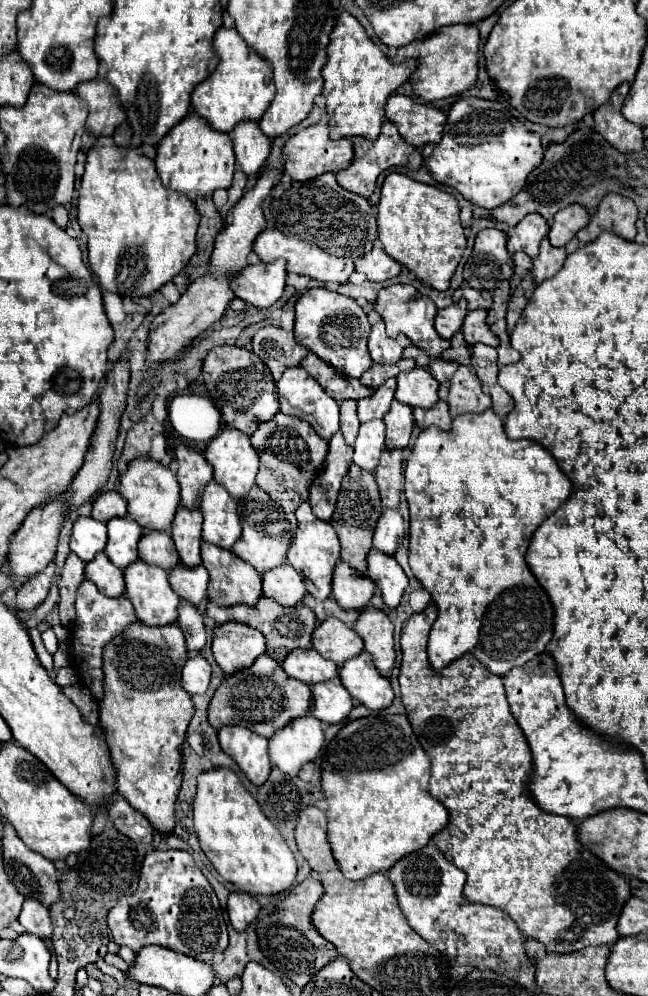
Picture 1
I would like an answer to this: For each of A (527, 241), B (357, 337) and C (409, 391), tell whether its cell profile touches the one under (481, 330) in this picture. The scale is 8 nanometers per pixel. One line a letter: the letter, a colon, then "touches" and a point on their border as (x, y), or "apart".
A: apart
B: apart
C: apart

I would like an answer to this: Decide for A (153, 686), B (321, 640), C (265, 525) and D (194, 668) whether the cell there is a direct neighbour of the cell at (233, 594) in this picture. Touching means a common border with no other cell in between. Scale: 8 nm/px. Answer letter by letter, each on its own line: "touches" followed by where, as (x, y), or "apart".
A: apart
B: apart
C: touches (246, 561)
D: apart

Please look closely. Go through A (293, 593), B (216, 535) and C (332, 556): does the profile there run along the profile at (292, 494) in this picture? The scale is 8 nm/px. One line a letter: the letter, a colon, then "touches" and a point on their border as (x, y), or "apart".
A: apart
B: apart
C: touches (299, 505)

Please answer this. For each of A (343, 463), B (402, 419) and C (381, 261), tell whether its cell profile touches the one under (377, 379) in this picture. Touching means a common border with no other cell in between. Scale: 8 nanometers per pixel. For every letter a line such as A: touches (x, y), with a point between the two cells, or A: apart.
A: apart
B: apart
C: apart

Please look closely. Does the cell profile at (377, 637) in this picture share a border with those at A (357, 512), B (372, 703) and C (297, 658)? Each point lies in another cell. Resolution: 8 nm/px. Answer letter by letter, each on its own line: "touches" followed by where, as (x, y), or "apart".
A: apart
B: touches (374, 664)
C: apart

